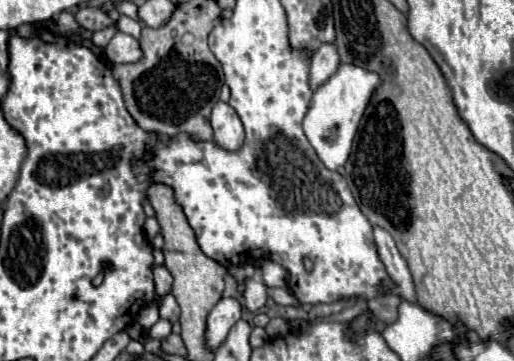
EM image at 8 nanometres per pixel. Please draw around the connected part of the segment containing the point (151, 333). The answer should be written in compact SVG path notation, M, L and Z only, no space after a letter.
M159 320L155 326L151 326L147 330L147 336L149 338L155 338L155 340L163 340L169 334L171 334L171 322L167 322L167 320Z

